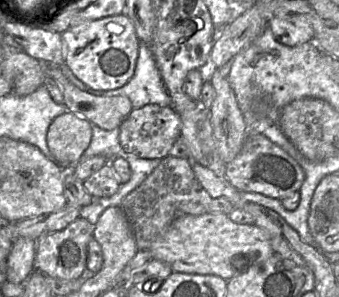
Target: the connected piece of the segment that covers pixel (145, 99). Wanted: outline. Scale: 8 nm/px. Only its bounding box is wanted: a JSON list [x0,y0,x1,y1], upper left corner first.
[60,42,172,109]

